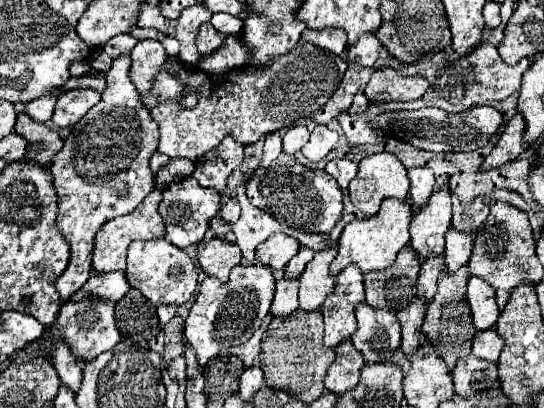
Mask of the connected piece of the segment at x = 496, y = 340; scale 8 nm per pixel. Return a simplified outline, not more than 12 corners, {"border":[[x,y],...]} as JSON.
{"border":[[495,329],[473,337],[473,355],[497,361],[503,341]]}

